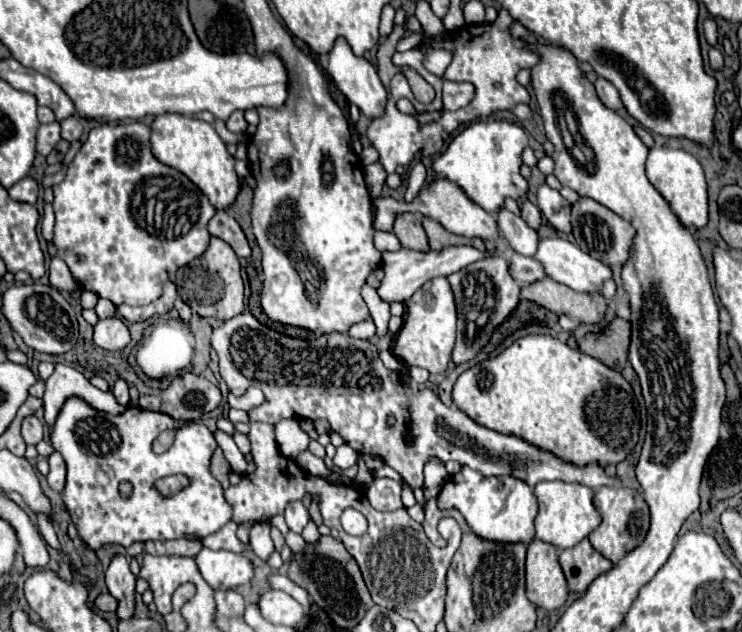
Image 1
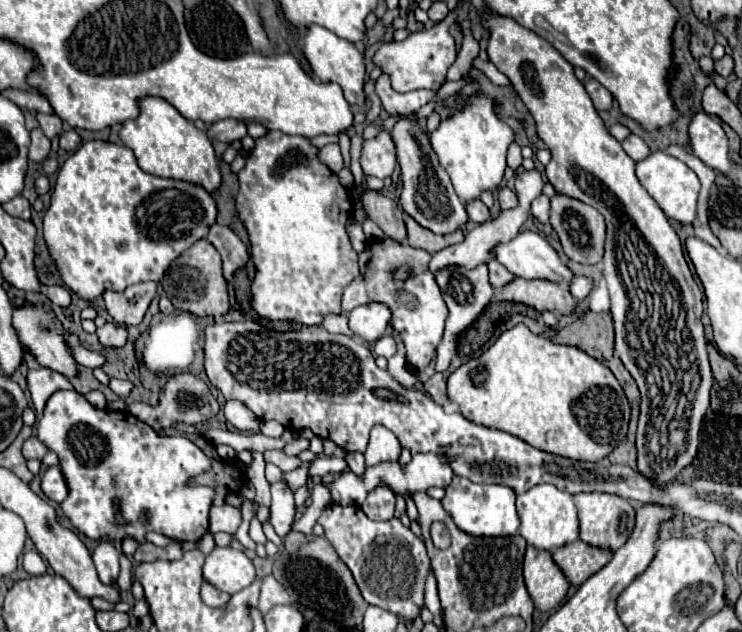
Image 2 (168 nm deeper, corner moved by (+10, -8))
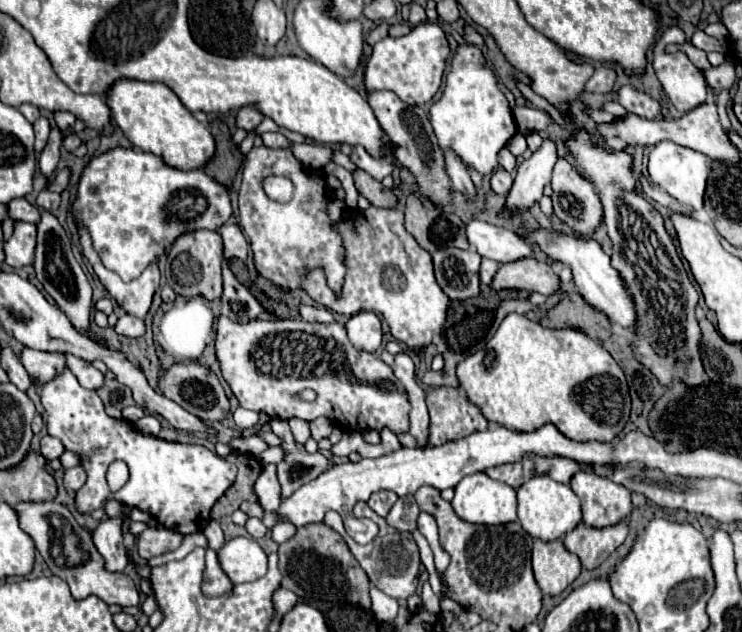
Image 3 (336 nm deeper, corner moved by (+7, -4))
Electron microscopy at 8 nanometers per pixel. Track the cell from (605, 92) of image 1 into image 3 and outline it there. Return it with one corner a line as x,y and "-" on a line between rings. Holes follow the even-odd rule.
601,66
589,78
589,82
585,84
585,90
595,92
595,94
609,94
613,90
613,82
615,82
615,70

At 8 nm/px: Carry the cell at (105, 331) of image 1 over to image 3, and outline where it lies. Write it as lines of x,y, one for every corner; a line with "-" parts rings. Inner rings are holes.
127,314
127,316
119,318
115,332
121,334
121,336
127,336
127,338
139,338
139,336
145,334
145,324
143,324
143,320

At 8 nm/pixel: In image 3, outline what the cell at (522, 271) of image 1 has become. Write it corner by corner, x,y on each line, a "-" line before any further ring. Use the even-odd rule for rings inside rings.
483,258
483,260
481,260
481,270
479,270
481,282
483,282
483,284
491,284
491,280
495,278
495,272
497,272
497,270
499,270
499,262
489,260
489,258

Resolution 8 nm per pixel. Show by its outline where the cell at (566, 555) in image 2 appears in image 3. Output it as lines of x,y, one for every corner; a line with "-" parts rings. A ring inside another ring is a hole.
623,520
617,526
609,528
589,528
583,522
565,534
563,544
569,552
577,554
581,560
581,566
587,570
593,570
605,562
605,558
623,544
627,536
627,520

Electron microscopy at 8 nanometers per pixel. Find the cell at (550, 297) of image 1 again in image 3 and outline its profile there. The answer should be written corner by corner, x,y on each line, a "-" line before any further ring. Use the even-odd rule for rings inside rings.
523,258
517,262
501,264
497,276
491,282
493,290
527,290
551,296
561,288
559,276
551,266
539,262
537,258

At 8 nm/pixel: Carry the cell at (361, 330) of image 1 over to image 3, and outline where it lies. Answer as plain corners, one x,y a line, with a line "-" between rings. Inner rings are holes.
301,306
299,314
305,322
335,322
333,314
323,306

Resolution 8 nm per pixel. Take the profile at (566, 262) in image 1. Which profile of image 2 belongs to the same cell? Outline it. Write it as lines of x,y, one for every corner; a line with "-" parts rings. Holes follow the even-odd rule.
520,232
514,240
498,244
492,254
502,266
520,278
542,278
556,284
568,284
574,278
554,248
534,232

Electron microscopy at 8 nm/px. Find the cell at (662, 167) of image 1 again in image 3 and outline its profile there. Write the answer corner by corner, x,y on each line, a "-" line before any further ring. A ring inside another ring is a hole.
659,142
653,146
649,152
649,176
651,182
661,186
667,194
677,198
681,204
687,204
693,210
703,208
703,196
705,196
705,184
709,178
709,168
707,168
707,156
701,152
695,152
685,146
677,146
673,142

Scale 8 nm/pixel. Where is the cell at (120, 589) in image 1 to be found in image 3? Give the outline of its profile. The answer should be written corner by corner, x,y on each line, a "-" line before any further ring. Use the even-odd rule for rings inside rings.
107,518
99,522
99,526
93,532
93,542
99,554
103,556
107,564
107,572
123,572
129,564
125,550
123,550
123,534
119,518

